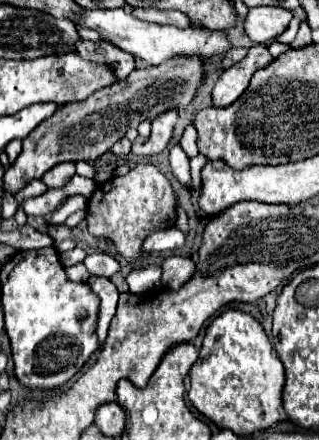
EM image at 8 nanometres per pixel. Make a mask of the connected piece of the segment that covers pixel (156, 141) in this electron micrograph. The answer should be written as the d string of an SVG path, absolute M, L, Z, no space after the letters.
M165 111L161 115L157 115L157 119L153 119L153 127L151 127L151 137L147 139L147 147L143 147L143 150L134 150L134 144L131 152L134 155L155 155L155 153L161 153L171 137L173 137L173 129L175 129L175 123L177 123L177 111Z

